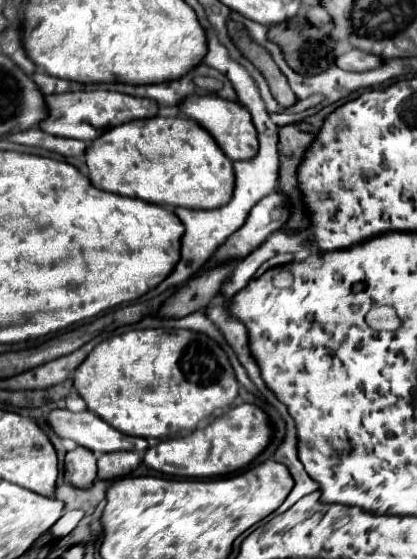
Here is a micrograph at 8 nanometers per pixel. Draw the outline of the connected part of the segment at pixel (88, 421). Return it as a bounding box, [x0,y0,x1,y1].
[49,409,149,455]

